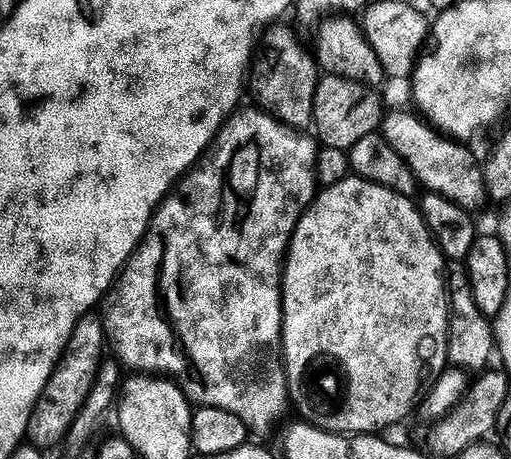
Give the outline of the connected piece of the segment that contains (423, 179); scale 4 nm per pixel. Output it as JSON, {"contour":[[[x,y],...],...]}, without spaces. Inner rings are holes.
{"contour":[[[391,110],[384,116],[383,118],[383,125],[381,128],[381,134],[383,136],[384,139],[386,139],[387,141],[389,141],[389,145],[392,145],[393,149],[395,152],[397,152],[397,154],[402,157],[402,159],[408,164],[410,165],[410,169],[411,171],[414,173],[416,180],[423,186],[423,184],[427,187],[425,188],[428,192],[434,193],[434,194],[441,194],[443,196],[445,196],[447,199],[451,199],[452,201],[454,201],[455,204],[457,204],[459,207],[463,207],[465,208],[465,210],[469,211],[469,212],[478,212],[477,209],[482,205],[483,201],[487,199],[487,187],[486,187],[486,183],[485,183],[485,174],[484,174],[484,170],[482,169],[482,166],[478,165],[474,155],[468,150],[470,149],[468,146],[465,146],[464,144],[461,144],[460,142],[457,142],[456,140],[453,140],[452,138],[443,136],[441,138],[441,140],[439,141],[439,143],[441,143],[441,147],[439,147],[439,145],[427,145],[427,143],[423,143],[423,145],[421,145],[421,143],[419,143],[419,141],[423,141],[423,139],[419,139],[419,135],[423,135],[423,137],[427,137],[427,139],[425,139],[425,141],[429,141],[429,139],[431,139],[431,137],[433,137],[433,141],[435,141],[435,139],[438,139],[438,137],[440,137],[440,135],[442,135],[438,130],[435,130],[424,118],[421,118],[418,114],[415,114],[412,110],[407,110],[407,111],[393,111],[391,112]],[[411,121],[415,121],[415,123],[417,123],[417,125],[419,125],[419,127],[423,127],[423,129],[425,129],[425,133],[427,133],[427,135],[423,135],[423,131],[421,131],[421,133],[419,133],[419,131],[411,131]]]}

